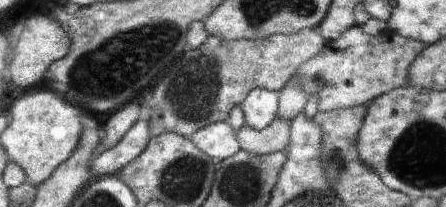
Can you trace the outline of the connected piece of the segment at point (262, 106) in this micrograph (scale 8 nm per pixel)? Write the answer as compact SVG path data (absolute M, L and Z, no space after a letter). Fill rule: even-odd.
M256 88L247 94L246 100L241 105L248 128L260 132L272 124L278 117L279 91L268 88Z

